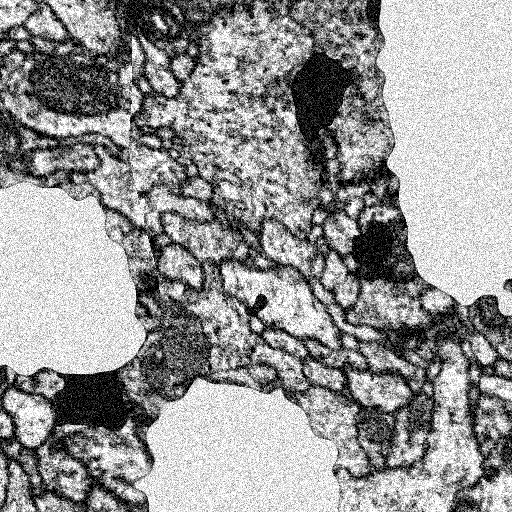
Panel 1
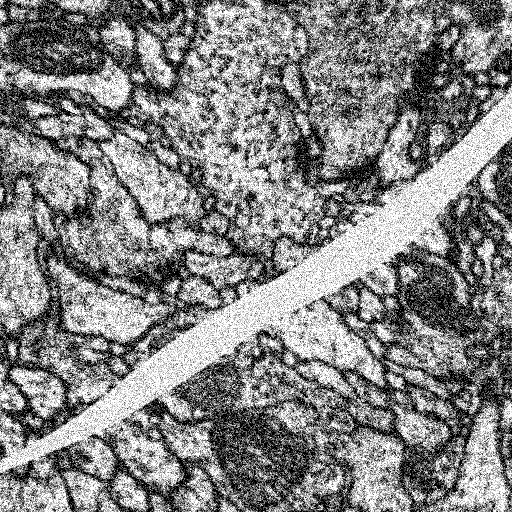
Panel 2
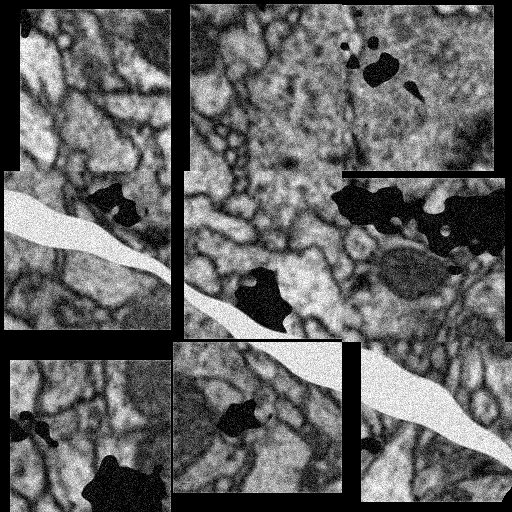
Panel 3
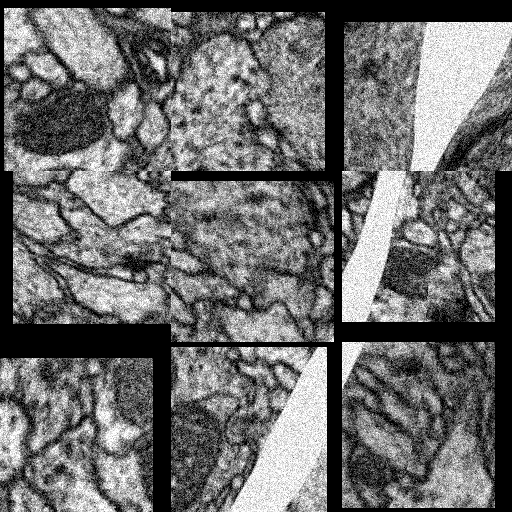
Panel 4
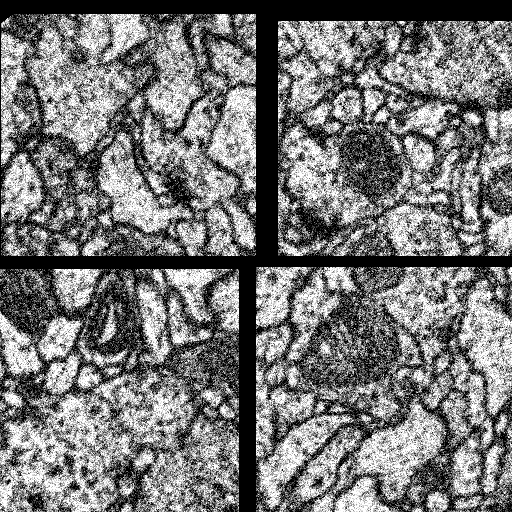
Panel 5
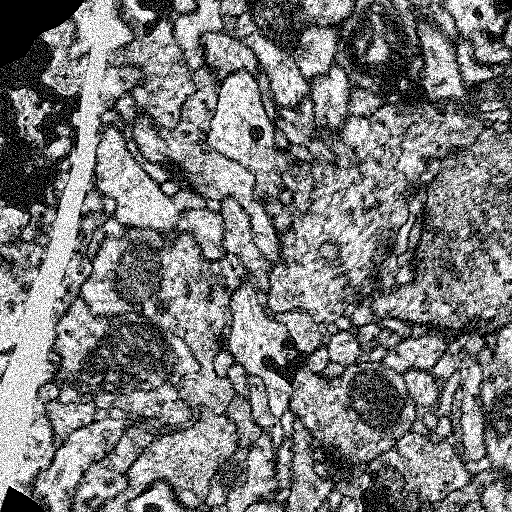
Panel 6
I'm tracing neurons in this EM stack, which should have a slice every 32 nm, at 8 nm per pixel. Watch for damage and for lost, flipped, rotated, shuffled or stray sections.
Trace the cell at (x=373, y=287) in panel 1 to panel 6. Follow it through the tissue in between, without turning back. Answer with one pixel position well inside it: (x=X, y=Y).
(x=352, y=419)

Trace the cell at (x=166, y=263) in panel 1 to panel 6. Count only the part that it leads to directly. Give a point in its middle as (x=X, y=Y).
(x=207, y=228)

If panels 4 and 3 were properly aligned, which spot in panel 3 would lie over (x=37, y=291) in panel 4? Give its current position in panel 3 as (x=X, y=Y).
(x=30, y=261)

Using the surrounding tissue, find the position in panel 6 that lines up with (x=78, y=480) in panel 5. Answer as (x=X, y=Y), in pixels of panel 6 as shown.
(x=371, y=216)

